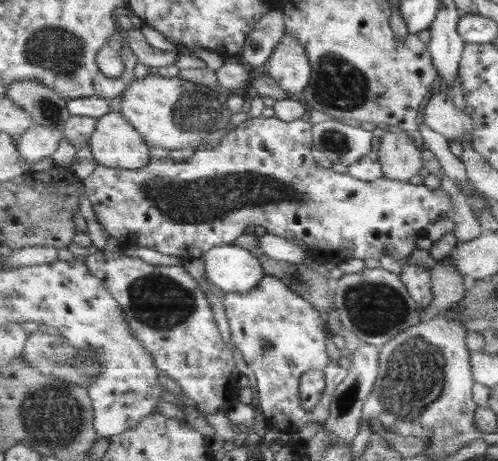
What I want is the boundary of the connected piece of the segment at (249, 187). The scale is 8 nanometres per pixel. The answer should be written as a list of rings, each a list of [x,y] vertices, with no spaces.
[[[265,116],[248,118],[237,128],[231,130],[225,135],[217,146],[213,148],[197,151],[191,159],[187,161],[174,161],[170,158],[153,160],[144,168],[138,170],[128,170],[123,168],[109,168],[98,165],[95,172],[84,180],[85,194],[93,205],[93,211],[97,213],[97,220],[101,225],[105,225],[105,231],[110,232],[112,238],[117,238],[121,243],[123,250],[129,246],[141,246],[149,248],[169,256],[183,257],[184,259],[202,258],[213,248],[224,245],[234,245],[236,241],[245,234],[245,230],[251,226],[263,226],[268,233],[280,238],[289,240],[289,243],[295,244],[302,250],[305,250],[310,261],[315,265],[332,265],[337,267],[340,262],[345,262],[349,258],[374,258],[379,259],[383,256],[390,256],[399,262],[405,257],[409,257],[411,248],[416,247],[416,239],[423,236],[423,231],[427,224],[433,224],[442,218],[449,218],[451,211],[455,211],[455,204],[449,198],[449,194],[442,188],[437,190],[429,189],[427,184],[409,184],[401,180],[391,180],[381,178],[375,181],[358,180],[351,176],[350,173],[342,174],[334,172],[332,168],[323,168],[317,162],[314,162],[313,156],[313,137],[314,125],[307,121],[307,117],[294,122],[281,120],[281,118]]]

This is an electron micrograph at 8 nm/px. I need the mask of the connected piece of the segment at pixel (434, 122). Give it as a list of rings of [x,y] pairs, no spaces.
[[[437,91],[423,110],[422,120],[430,130],[449,141],[461,138],[465,133],[469,135],[474,130],[472,116],[456,108],[447,94]]]

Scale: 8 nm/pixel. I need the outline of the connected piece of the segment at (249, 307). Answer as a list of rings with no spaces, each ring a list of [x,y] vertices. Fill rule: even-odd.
[[[269,274],[247,294],[225,291],[222,303],[230,322],[232,342],[257,380],[259,403],[268,428],[290,435],[313,422],[323,426],[331,416],[331,400],[337,388],[348,378],[350,369],[331,366],[335,362],[327,354],[327,323],[321,318],[321,311],[289,288],[285,281]],[[313,369],[325,373],[327,389],[319,404],[309,412],[301,401],[300,381],[307,371]]]

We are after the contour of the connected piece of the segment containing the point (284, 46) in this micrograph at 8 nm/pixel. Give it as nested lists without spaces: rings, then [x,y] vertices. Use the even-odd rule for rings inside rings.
[[[287,34],[275,47],[264,71],[287,93],[298,96],[309,86],[313,74],[305,45],[297,37]]]

